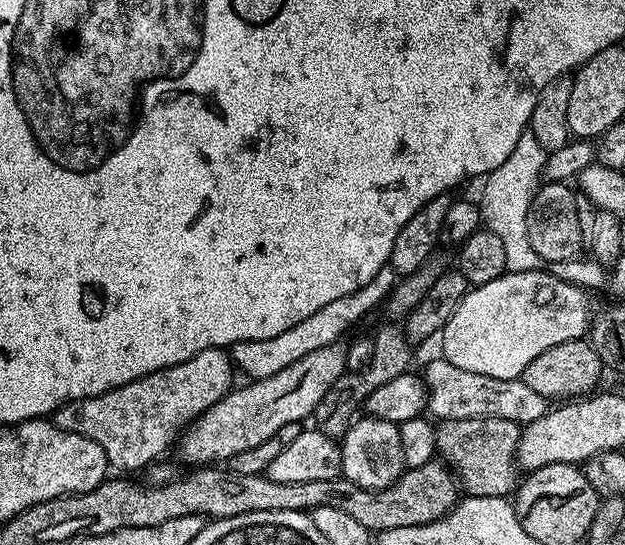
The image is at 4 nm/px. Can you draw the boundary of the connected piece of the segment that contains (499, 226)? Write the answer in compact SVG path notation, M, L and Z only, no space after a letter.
M526 131L519 143L515 143L511 155L507 155L507 159L503 159L503 163L499 163L499 167L495 167L484 178L485 186L481 189L481 201L479 200L481 220L484 228L490 229L499 239L501 254L505 257L505 268L510 273L542 268L541 257L535 255L535 247L531 247L531 239L527 239L527 215L531 211L531 203L537 190L543 184L546 169L545 149L539 147L539 141L533 133Z

